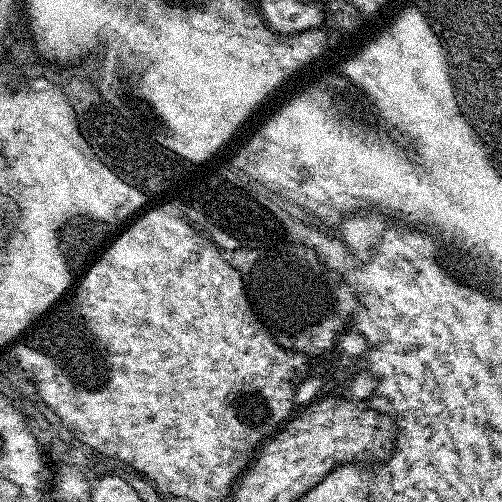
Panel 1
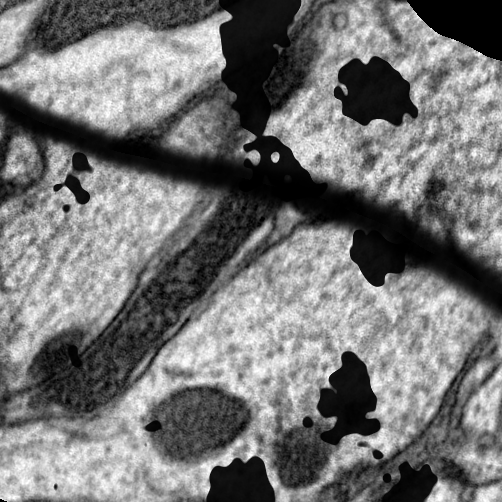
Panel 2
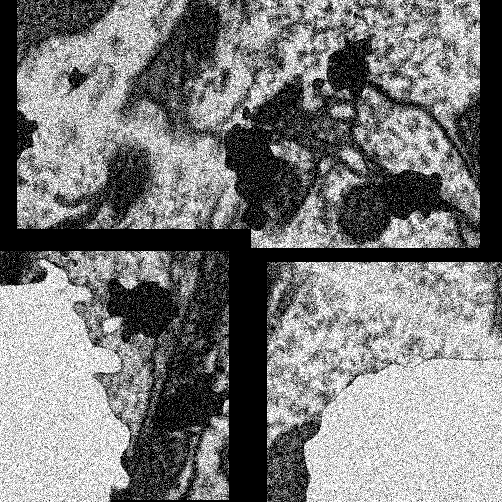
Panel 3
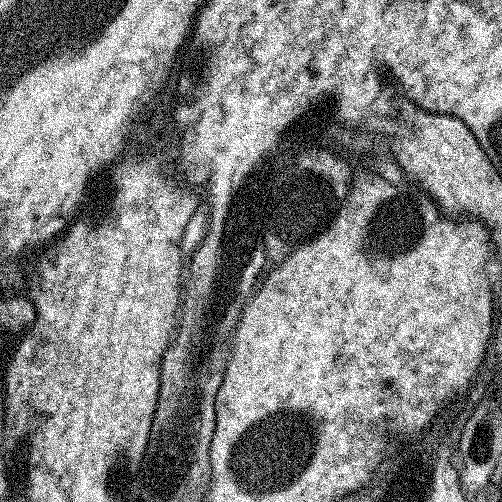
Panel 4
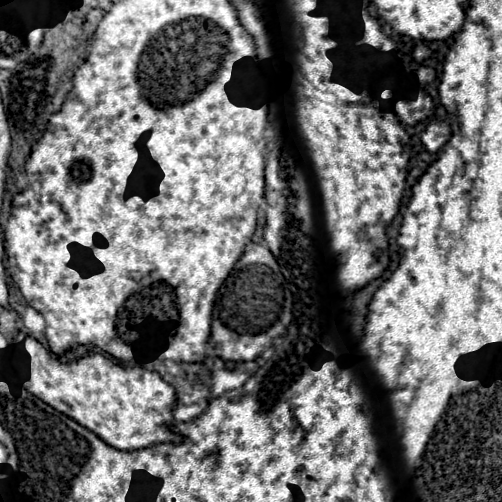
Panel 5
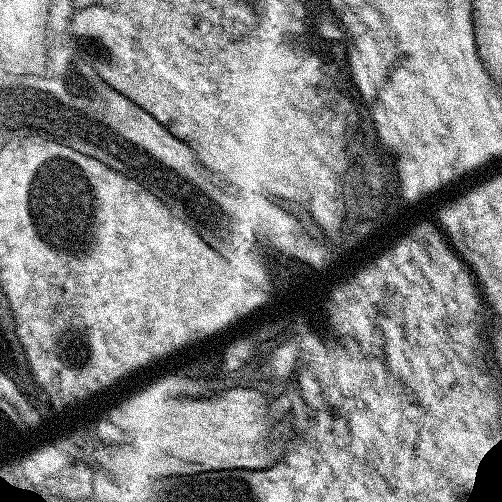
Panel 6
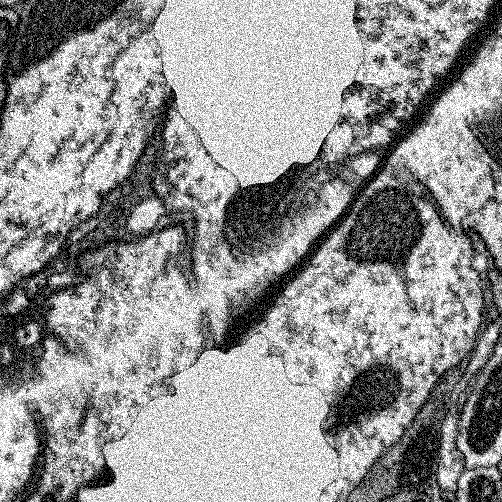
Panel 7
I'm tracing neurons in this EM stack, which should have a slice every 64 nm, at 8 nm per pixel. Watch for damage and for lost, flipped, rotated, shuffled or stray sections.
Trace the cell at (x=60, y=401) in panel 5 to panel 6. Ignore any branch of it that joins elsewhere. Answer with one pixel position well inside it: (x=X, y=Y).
(x=232, y=430)

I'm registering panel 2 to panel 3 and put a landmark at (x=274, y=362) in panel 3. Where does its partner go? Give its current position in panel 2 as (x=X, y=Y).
(x=214, y=312)

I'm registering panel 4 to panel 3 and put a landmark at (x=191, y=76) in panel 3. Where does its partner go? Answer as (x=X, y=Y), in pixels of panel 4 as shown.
(x=187, y=104)

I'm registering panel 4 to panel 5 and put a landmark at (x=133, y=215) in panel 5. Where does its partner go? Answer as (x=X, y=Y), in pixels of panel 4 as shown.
(x=363, y=332)

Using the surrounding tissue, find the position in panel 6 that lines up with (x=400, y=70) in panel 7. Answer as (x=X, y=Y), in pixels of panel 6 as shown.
(x=362, y=439)

